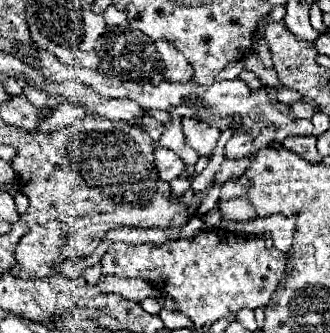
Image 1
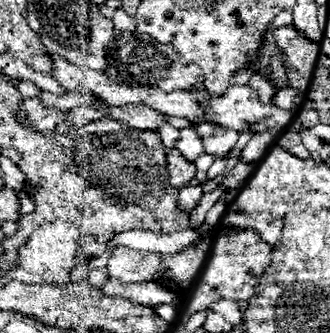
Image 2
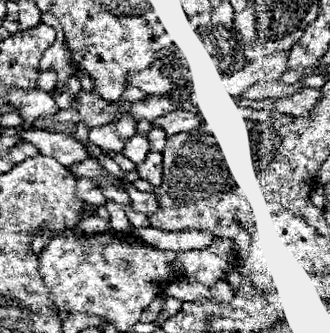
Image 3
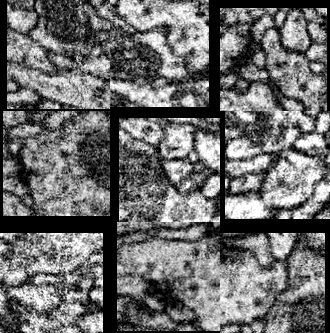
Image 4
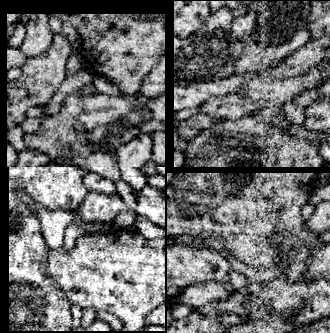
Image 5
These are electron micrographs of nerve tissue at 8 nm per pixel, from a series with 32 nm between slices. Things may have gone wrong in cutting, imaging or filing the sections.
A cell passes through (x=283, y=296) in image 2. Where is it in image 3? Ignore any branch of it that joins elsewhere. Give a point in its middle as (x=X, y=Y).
(x=9, y=319)

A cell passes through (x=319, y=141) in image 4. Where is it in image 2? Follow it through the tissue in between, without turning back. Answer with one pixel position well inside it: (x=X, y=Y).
(x=291, y=142)

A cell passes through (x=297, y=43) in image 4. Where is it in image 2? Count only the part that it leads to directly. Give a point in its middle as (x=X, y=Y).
(x=305, y=14)

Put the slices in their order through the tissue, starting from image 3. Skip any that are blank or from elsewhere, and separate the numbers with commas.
3, 2, 1, 5, 4

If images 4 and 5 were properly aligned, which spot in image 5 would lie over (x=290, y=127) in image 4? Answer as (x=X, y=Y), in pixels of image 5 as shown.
(x=50, y=144)

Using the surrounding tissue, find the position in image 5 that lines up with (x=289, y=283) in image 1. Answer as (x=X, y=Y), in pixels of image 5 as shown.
(x=48, y=280)

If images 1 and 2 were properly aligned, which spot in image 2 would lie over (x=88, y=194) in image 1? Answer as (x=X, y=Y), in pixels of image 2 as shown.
(x=97, y=198)

